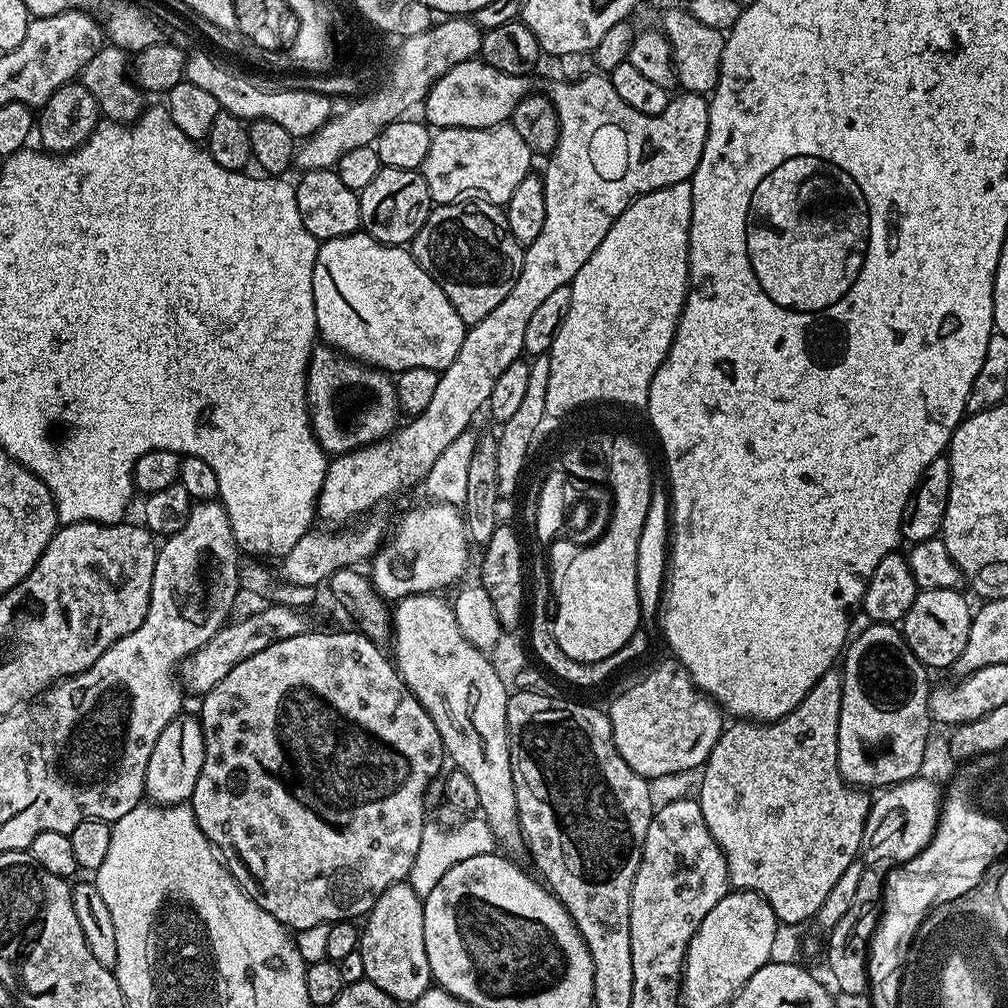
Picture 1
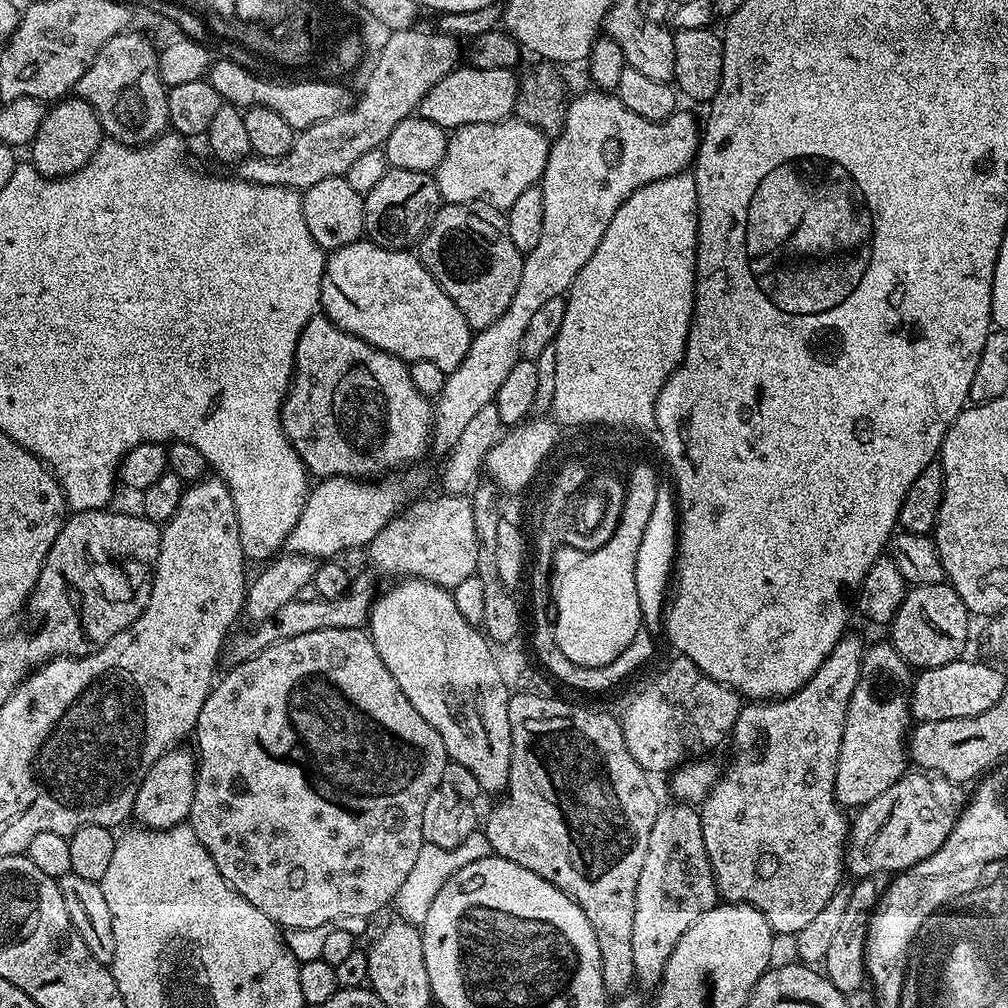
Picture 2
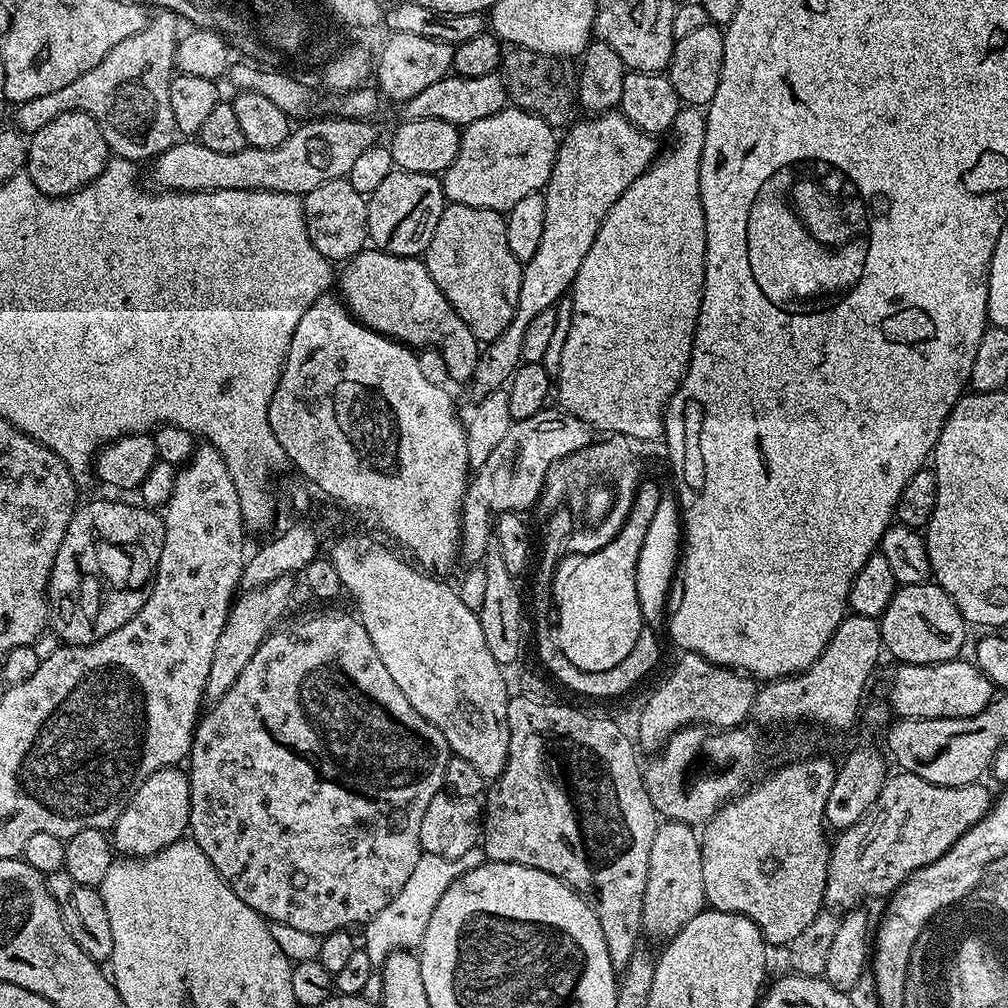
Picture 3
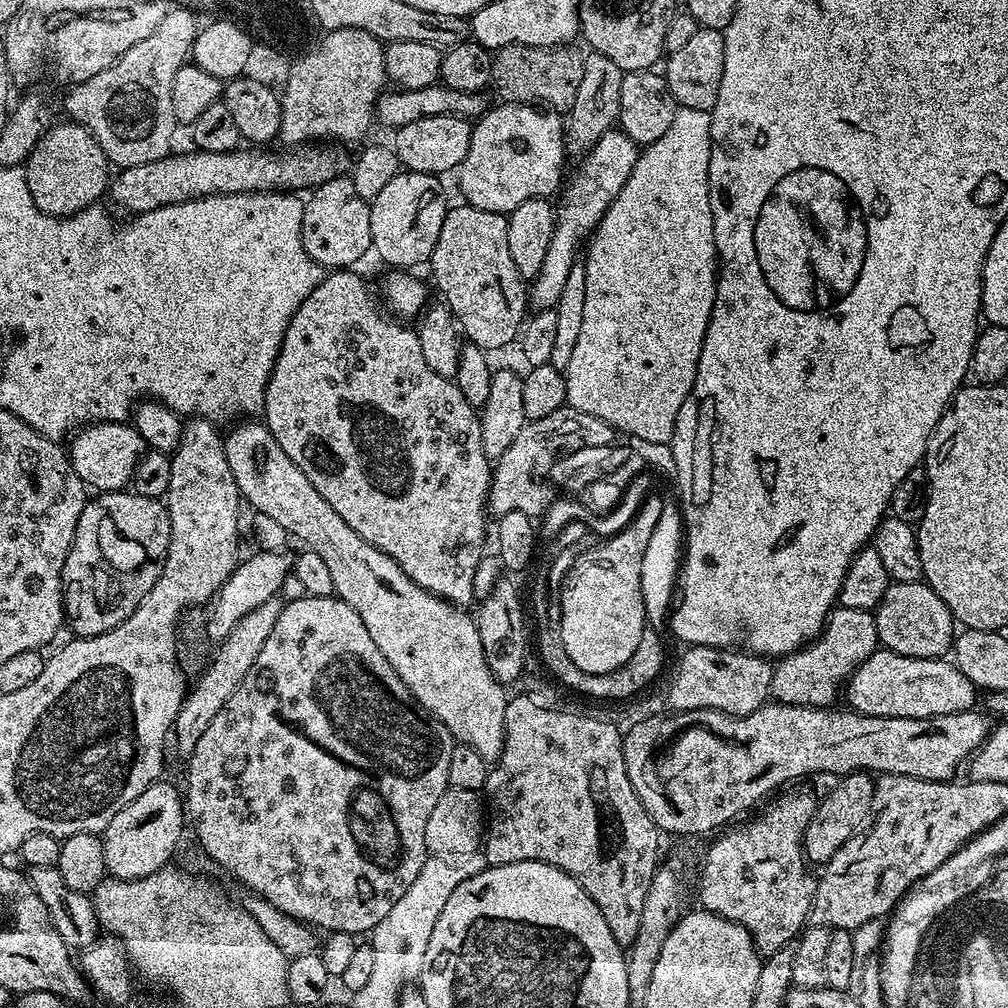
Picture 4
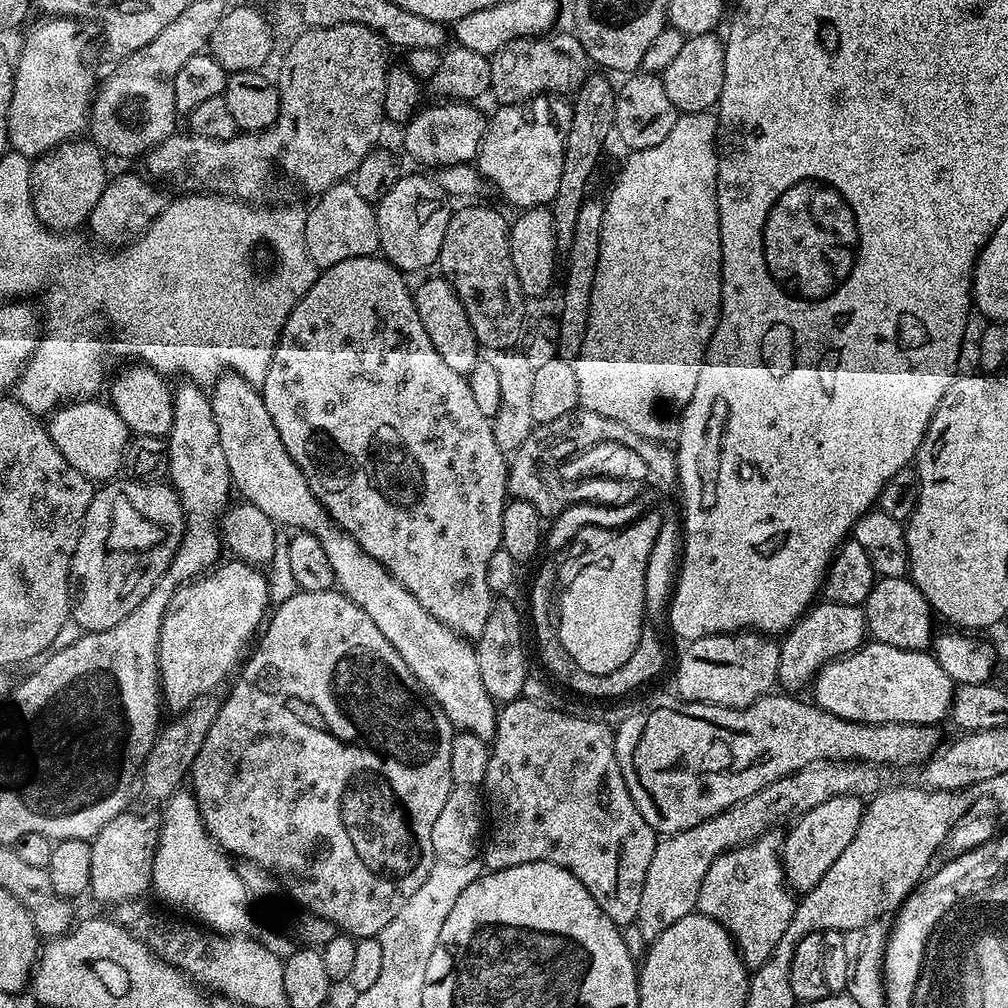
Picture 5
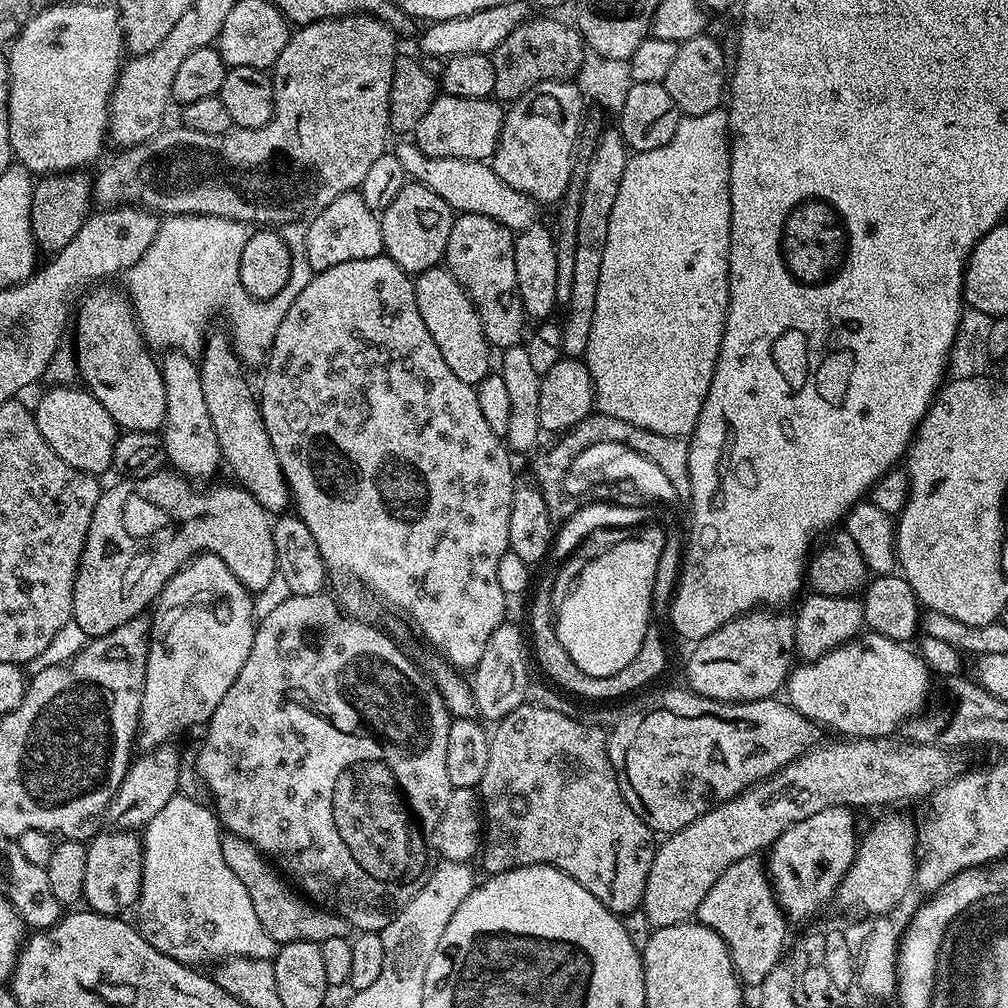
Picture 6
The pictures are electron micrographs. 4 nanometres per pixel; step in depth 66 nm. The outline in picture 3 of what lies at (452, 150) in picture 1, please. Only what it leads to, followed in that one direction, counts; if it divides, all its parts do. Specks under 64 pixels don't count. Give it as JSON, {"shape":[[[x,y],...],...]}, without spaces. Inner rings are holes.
{"shape":[[[505,106],[501,112],[494,114],[490,118],[478,118],[478,122],[467,125],[460,134],[460,149],[454,158],[454,162],[442,173],[442,183],[444,185],[445,197],[453,204],[462,206],[474,206],[475,208],[489,208],[501,214],[507,214],[521,198],[526,198],[526,194],[535,192],[543,193],[548,186],[548,181],[553,179],[558,168],[558,143],[556,144],[557,133],[544,121],[541,116],[535,116],[533,112],[524,112],[515,106]]]}

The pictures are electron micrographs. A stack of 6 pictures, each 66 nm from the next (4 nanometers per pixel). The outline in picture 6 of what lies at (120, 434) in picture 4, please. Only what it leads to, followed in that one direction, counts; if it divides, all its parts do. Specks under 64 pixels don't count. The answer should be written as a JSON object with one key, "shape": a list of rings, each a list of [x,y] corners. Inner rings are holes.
{"shape":[[[52,386],[49,389],[41,394],[36,408],[34,404],[34,415],[38,430],[42,438],[46,438],[50,450],[54,450],[62,462],[70,462],[70,466],[83,472],[101,474],[109,471],[118,429],[114,418],[106,414],[106,406],[80,386]]]}

